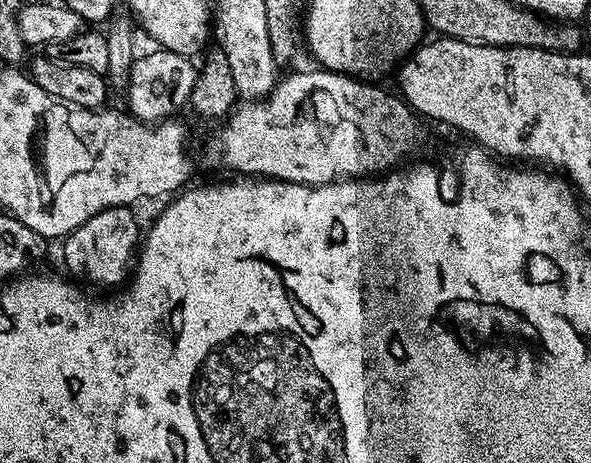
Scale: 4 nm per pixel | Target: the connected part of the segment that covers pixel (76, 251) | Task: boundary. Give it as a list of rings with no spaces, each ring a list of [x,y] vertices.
[[[128,206],[107,208],[94,214],[94,218],[90,218],[82,226],[78,226],[78,230],[63,237],[64,264],[68,267],[69,277],[85,285],[93,284],[96,288],[108,288],[104,290],[115,289],[129,279],[138,256],[138,245],[142,240],[142,227],[140,228],[132,211],[133,209]]]

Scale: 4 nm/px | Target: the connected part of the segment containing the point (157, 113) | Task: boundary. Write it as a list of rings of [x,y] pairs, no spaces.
[[[163,50],[155,51],[148,52],[145,56],[144,53],[137,55],[128,75],[128,87],[126,89],[127,111],[149,126],[159,125],[161,122],[175,117],[176,111],[183,104],[185,107],[191,101],[198,75],[197,65],[189,57]]]

